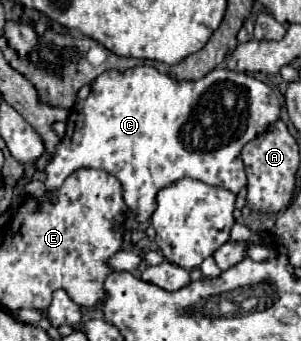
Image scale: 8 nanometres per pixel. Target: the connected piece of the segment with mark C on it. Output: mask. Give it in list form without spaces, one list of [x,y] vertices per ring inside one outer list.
[[[151,65],[133,67],[125,73],[105,71],[95,79],[89,97],[77,101],[71,109],[67,133],[47,167],[45,187],[49,191],[59,189],[63,181],[79,169],[103,169],[119,179],[125,205],[135,215],[135,221],[143,223],[155,211],[155,191],[175,179],[199,179],[207,185],[223,187],[237,195],[239,189],[247,185],[243,161],[239,157],[243,145],[255,139],[255,135],[263,133],[277,119],[279,101],[273,89],[247,73],[215,67],[197,81],[177,81],[159,73]]]

